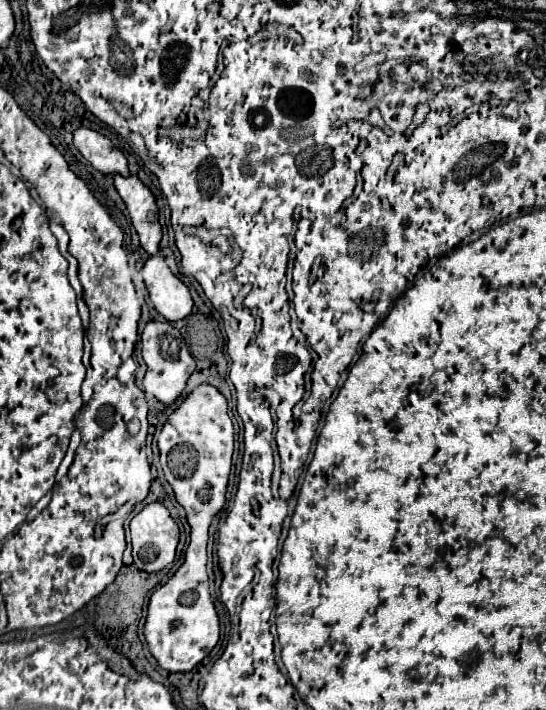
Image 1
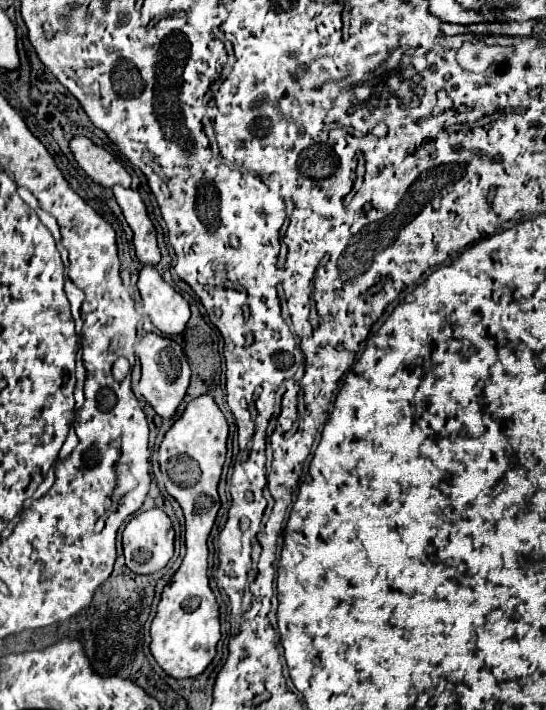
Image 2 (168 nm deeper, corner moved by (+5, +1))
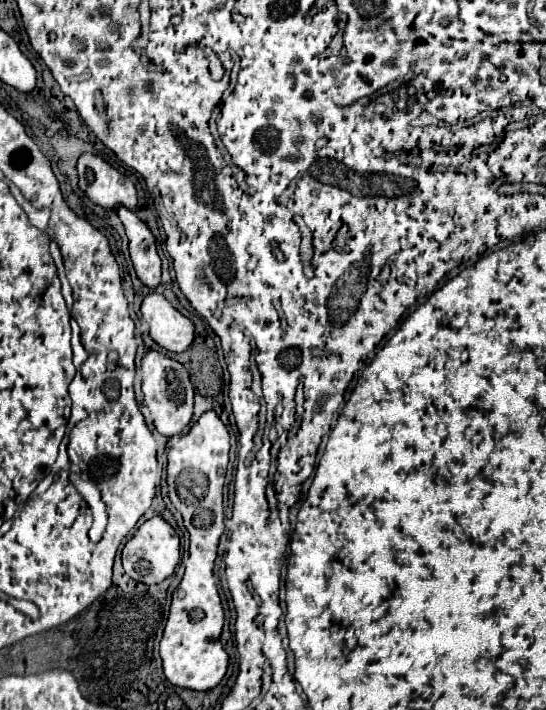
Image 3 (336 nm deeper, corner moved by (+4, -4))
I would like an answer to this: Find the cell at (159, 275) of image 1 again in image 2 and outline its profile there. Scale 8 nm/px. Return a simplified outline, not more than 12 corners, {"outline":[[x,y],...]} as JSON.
{"outline":[[154,265],[138,277],[137,321],[166,335],[184,331],[188,301]]}

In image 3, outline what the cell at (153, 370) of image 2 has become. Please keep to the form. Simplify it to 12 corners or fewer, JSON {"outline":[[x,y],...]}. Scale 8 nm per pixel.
{"outline":[[143,358],[143,404],[167,438],[193,418],[193,386],[177,360]]}

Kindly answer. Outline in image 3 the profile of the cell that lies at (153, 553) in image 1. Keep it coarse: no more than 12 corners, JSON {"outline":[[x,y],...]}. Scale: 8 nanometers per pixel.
{"outline":[[161,516],[123,548],[125,572],[159,584],[179,564],[179,536]]}

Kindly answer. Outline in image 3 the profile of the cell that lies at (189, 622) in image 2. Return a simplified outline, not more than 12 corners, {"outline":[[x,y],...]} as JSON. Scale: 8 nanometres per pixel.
{"outline":[[209,410],[167,454],[189,560],[161,638],[173,686],[229,668],[213,566],[229,432]]}

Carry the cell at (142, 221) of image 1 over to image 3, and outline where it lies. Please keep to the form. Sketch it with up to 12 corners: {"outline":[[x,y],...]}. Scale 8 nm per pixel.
{"outline":[[135,212],[117,214],[129,238],[135,274],[149,290],[161,284],[155,236]]}

